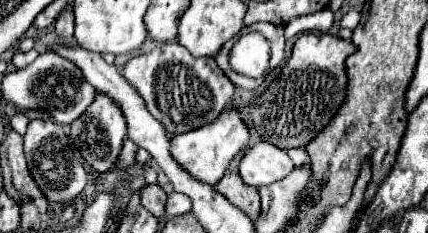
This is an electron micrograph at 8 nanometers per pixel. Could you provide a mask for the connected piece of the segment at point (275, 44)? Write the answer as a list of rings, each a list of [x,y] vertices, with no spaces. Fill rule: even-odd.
[[[251,24],[245,26],[243,32],[261,32],[267,42],[271,44],[271,66],[267,72],[275,70],[279,66],[279,62],[285,58],[285,38],[283,38],[283,28],[281,26],[273,26],[273,24]]]

